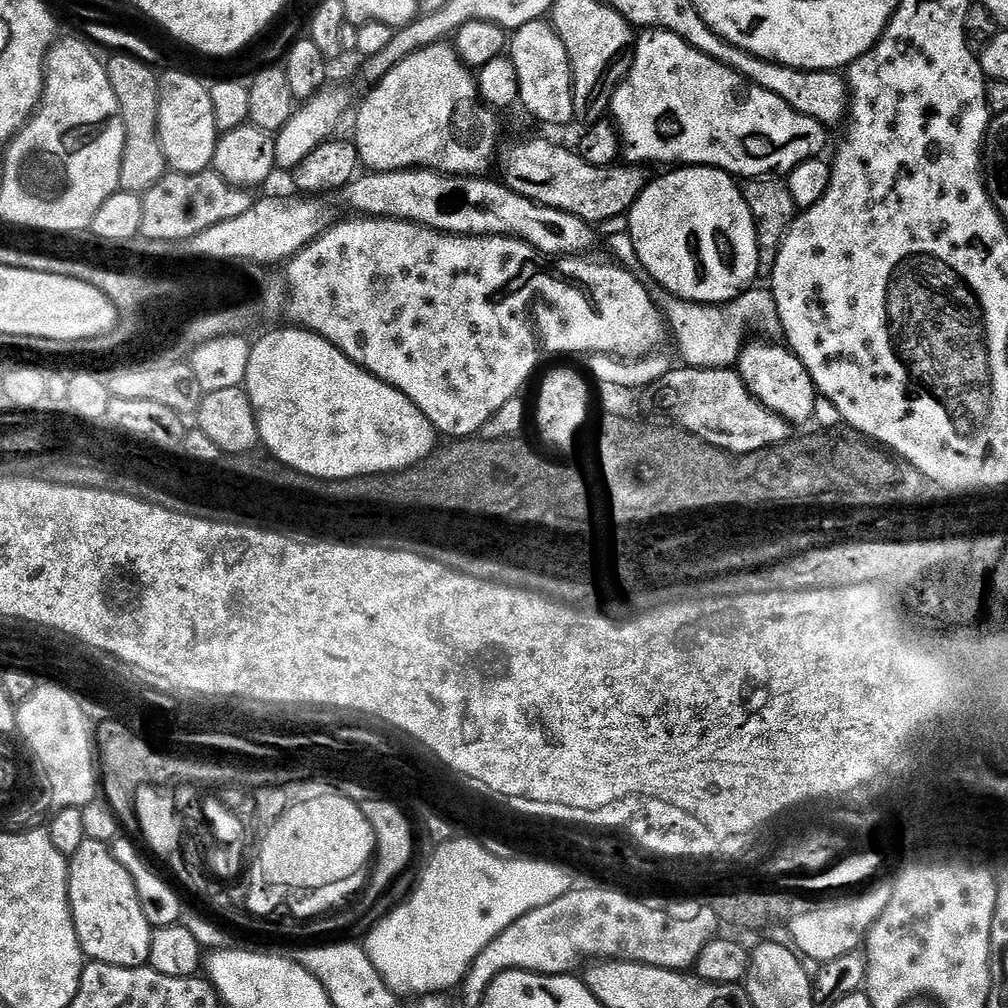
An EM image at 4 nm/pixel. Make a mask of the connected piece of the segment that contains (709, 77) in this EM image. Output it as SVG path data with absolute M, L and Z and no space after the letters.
M644 30L635 37L634 51L630 56L624 79L612 94L610 116L616 125L616 131L622 137L622 156L629 164L641 166L653 166L652 164L668 164L664 166L703 166L706 168L721 168L723 172L729 172L734 178L768 178L773 174L787 174L793 172L796 167L807 160L817 159L820 152L828 144L828 136L825 125L819 124L814 118L794 110L778 94L770 94L770 90L762 90L754 82L750 82L747 76L740 75L732 68L727 68L714 57L702 54L694 46L690 46L678 34L663 30Z

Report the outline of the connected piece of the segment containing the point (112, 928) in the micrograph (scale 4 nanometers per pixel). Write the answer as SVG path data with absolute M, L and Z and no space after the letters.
M84 839L68 861L68 897L80 949L89 961L123 968L143 968L150 958L153 927L142 914L142 902L130 870L118 862L109 845Z

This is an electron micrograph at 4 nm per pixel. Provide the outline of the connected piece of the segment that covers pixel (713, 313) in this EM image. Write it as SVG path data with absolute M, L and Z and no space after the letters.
M648 284L647 293L650 302L655 304L665 323L676 340L682 361L689 368L706 369L731 369L743 352L746 338L740 334L752 328L761 339L778 342L783 339L781 318L778 314L777 303L769 289L758 290L751 288L739 294L735 299L722 305L695 304L683 300L675 293L668 292L660 284Z

